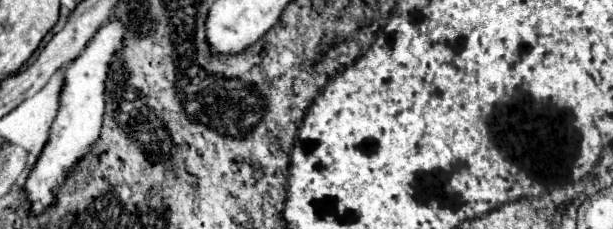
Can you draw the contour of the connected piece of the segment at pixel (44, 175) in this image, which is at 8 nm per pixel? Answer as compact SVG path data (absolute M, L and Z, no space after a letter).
M112 21L98 29L98 33L90 39L84 51L72 61L72 65L64 73L64 87L60 91L60 109L50 129L50 139L36 161L34 169L30 171L24 189L32 201L32 213L44 211L48 205L54 203L56 187L70 175L74 163L86 155L92 143L100 135L102 115L104 115L104 79L114 59L114 51L122 47L122 23Z

